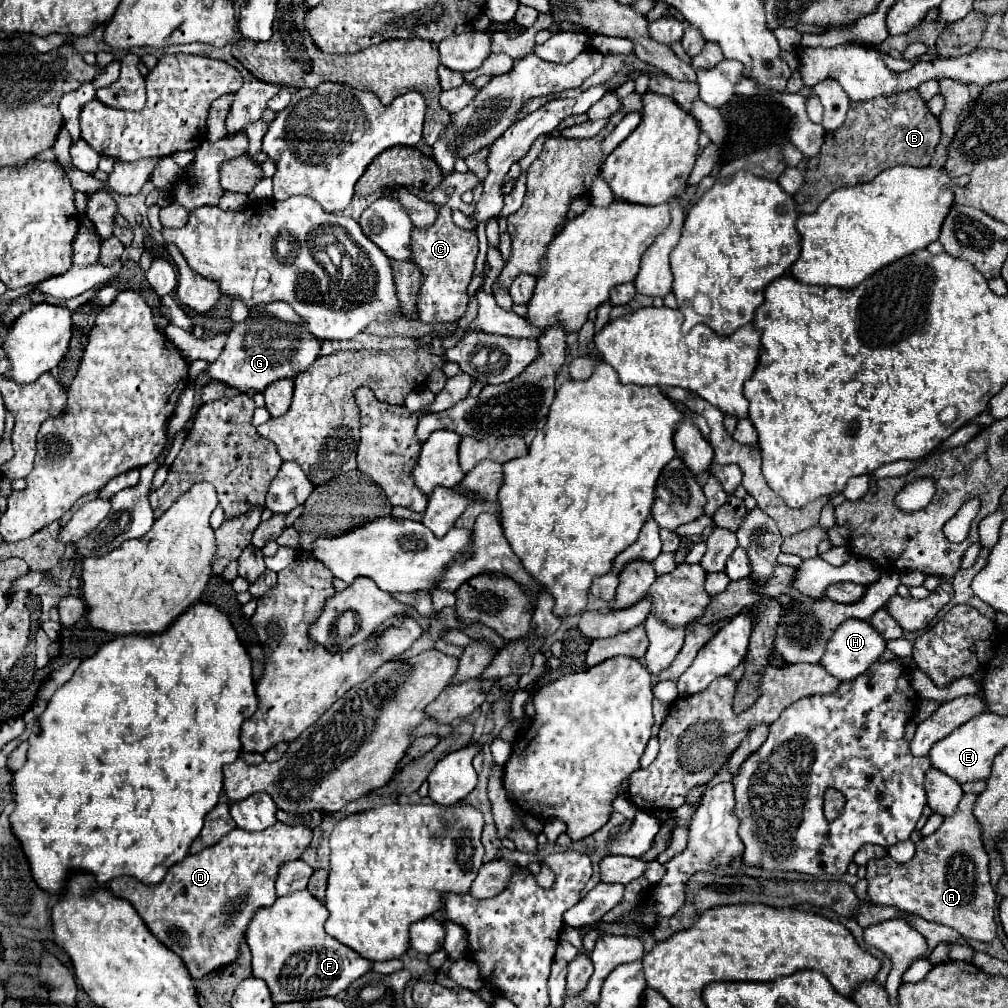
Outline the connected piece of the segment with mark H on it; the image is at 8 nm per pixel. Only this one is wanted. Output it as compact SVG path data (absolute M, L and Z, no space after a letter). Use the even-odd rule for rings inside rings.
M850 618L844 624L838 626L838 630L834 632L834 636L830 638L828 646L826 646L826 654L820 660L820 664L836 678L840 678L842 682L846 680L854 680L856 676L860 676L862 672L866 672L870 668L870 664L878 662L880 656L886 650L886 640L874 630L874 626L868 620L856 620Z

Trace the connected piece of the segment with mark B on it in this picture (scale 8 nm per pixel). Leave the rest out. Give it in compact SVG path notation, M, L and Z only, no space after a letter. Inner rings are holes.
M916 88L890 96L878 96L864 102L852 102L842 128L828 132L818 154L818 166L804 170L804 184L794 200L804 214L814 214L828 194L842 186L854 186L874 180L892 166L930 166L940 140L940 122L930 114L926 100Z

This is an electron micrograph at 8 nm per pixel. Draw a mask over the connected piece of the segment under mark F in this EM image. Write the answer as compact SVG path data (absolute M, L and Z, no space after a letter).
M308 890L282 896L272 906L258 908L252 916L246 930L246 942L252 952L252 976L268 984L274 1004L338 996L350 982L372 970L374 962L324 932L326 918L326 906L314 900Z

